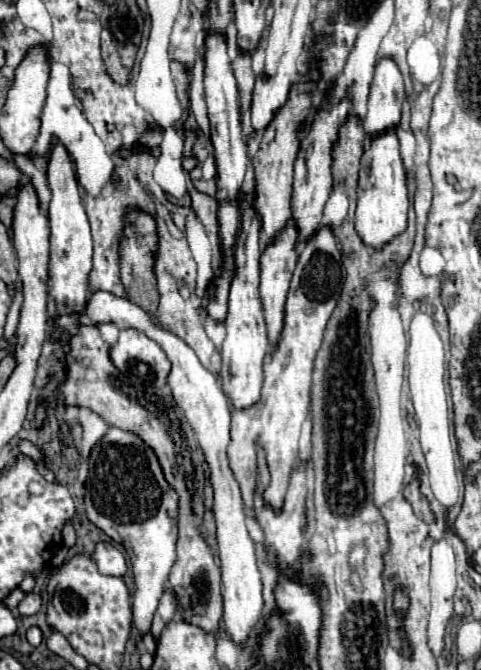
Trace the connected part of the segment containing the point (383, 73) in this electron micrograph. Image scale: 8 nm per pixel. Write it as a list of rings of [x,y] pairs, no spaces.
[[[382,58],[376,64],[370,94],[368,94],[368,114],[364,118],[366,134],[374,136],[386,128],[398,126],[400,108],[404,102],[404,82],[398,64],[390,58]]]

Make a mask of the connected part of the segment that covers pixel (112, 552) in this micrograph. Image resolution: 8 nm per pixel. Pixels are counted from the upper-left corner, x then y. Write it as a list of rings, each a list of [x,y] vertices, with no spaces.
[[[100,542],[92,554],[92,558],[98,564],[98,570],[102,574],[110,574],[110,576],[124,576],[128,566],[126,560],[122,556],[122,552],[118,552],[112,544],[108,542]]]

